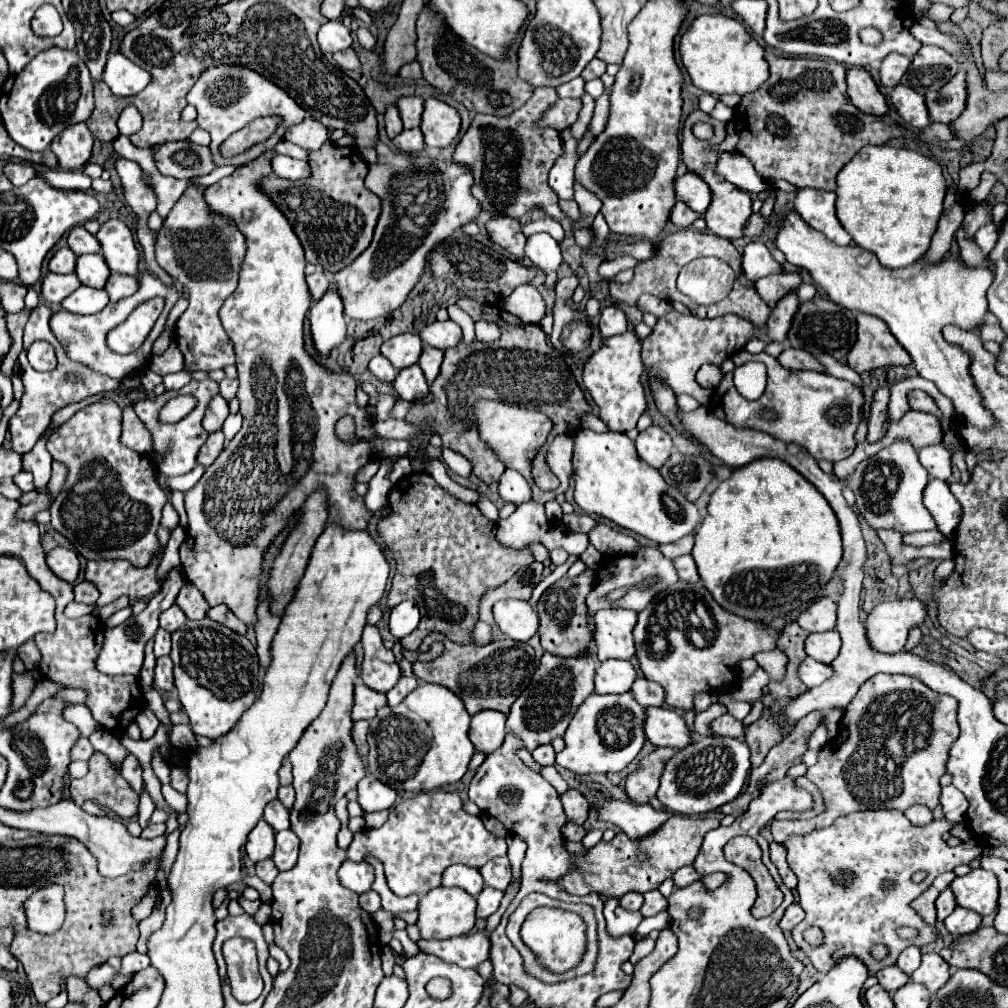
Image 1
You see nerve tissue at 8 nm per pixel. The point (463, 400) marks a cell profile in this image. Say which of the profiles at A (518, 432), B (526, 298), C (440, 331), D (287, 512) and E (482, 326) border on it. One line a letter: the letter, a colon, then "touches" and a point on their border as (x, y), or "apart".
A: touches (512, 404)
B: touches (515, 316)
C: touches (453, 346)
D: touches (370, 446)
E: touches (497, 327)

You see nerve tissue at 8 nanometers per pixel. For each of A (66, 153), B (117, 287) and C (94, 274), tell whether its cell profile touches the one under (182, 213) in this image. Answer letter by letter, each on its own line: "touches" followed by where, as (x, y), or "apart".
A: apart
B: apart
C: apart

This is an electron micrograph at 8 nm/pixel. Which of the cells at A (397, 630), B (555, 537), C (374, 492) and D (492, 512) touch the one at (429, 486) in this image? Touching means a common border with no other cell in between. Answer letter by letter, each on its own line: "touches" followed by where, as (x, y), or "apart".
A: touches (417, 609)
B: touches (502, 543)
C: touches (387, 495)
D: touches (484, 514)

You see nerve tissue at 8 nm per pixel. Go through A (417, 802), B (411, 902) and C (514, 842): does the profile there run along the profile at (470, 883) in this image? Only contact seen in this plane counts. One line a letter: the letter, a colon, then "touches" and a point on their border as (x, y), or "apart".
A: touches (458, 864)
B: apart
C: apart

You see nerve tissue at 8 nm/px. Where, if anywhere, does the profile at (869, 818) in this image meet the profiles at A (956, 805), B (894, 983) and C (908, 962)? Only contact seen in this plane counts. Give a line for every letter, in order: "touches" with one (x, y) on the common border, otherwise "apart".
A: touches (950, 819)
B: touches (884, 967)
C: touches (905, 948)

